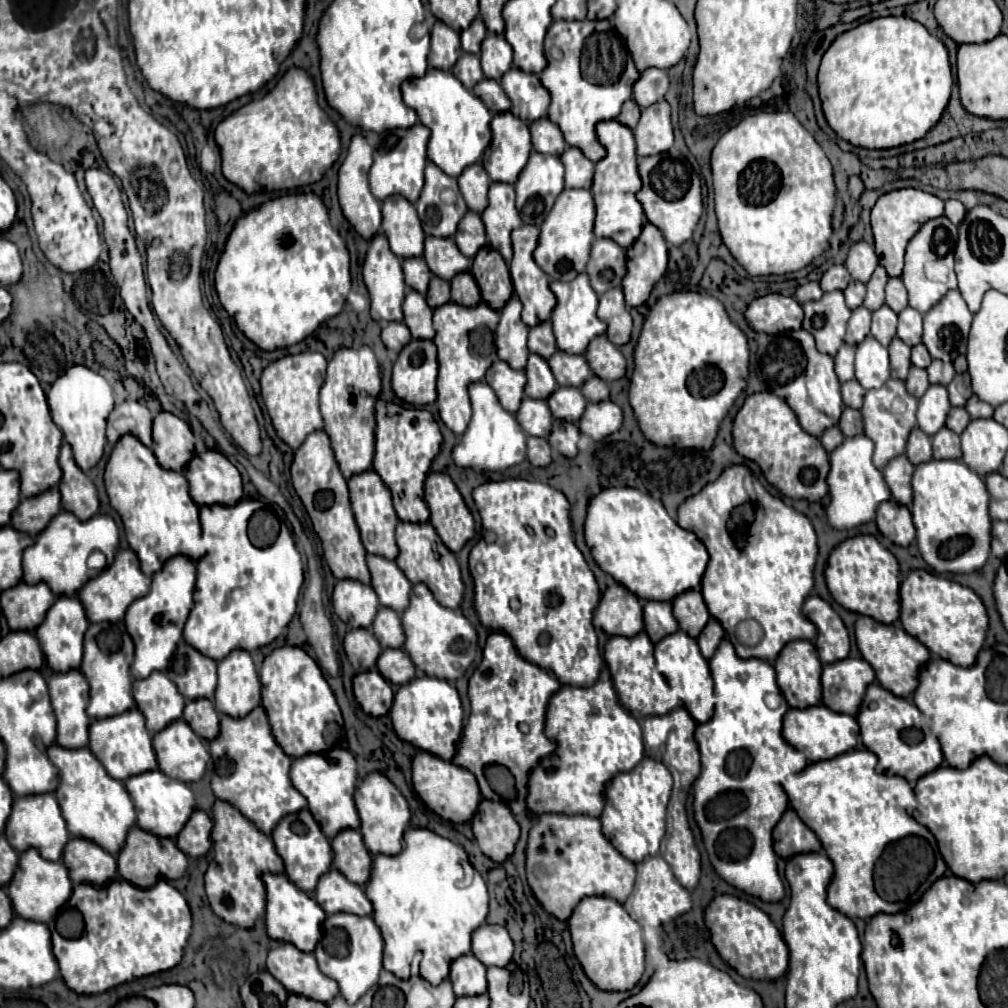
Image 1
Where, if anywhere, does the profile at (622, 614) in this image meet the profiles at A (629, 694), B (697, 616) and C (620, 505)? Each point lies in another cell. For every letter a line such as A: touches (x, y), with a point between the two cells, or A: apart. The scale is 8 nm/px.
A: touches (627, 635)
B: apart
C: touches (630, 591)

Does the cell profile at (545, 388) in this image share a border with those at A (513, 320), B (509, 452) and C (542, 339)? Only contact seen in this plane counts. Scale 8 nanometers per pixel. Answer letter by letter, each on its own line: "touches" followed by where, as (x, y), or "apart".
A: touches (526, 361)
B: apart
C: touches (539, 355)

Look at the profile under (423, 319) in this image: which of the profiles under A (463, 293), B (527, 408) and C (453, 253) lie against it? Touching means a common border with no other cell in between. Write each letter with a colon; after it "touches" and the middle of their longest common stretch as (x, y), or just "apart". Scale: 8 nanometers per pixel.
A: apart
B: apart
C: apart

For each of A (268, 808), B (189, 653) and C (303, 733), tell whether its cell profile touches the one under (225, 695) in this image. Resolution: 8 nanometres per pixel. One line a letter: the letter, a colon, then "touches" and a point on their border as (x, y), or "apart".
A: touches (240, 716)
B: touches (216, 680)
C: touches (260, 684)

